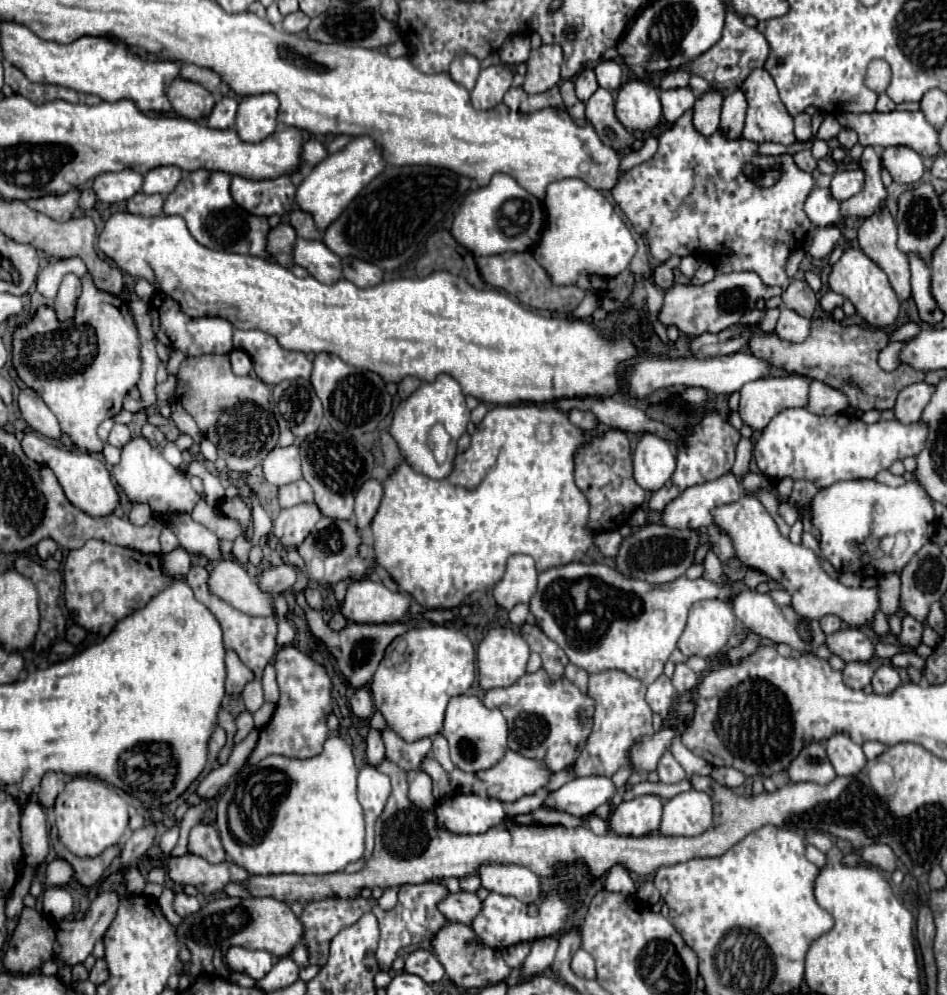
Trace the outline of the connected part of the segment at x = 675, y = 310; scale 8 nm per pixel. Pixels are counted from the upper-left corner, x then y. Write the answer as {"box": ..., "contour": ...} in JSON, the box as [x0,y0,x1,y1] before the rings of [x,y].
{"box":[659,273,779,337],"contour":[[[719,273],[713,281],[693,287],[693,285],[675,285],[665,293],[663,307],[659,311],[659,323],[669,329],[675,325],[687,337],[699,337],[703,333],[719,333],[735,323],[739,323],[741,315],[755,309],[755,301],[759,297],[769,299],[779,295],[779,287],[765,287],[761,279],[753,273]]]}

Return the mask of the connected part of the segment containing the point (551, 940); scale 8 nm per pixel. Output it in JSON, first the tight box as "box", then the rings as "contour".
{"box":[521,937,559,977],"contour":[[[547,937],[547,939],[539,939],[531,945],[531,951],[525,959],[525,963],[521,965],[521,975],[523,977],[535,977],[545,973],[555,959],[555,951],[557,951],[559,941],[555,937]]]}

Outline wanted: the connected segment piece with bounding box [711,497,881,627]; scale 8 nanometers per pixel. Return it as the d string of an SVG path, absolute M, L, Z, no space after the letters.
M741 497L735 503L715 507L711 511L713 523L721 533L729 535L739 561L747 567L761 569L761 573L773 577L785 591L791 593L791 607L805 619L821 619L823 615L837 615L851 627L869 627L879 611L879 587L845 587L837 579L831 579L819 557L803 547L791 543L781 535L777 523L767 509L755 497Z

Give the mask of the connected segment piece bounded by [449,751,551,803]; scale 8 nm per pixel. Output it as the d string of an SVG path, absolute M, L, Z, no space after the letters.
M507 751L505 757L491 769L477 771L477 773L465 773L461 769L453 769L449 773L449 781L451 781L451 787L455 787L455 793L475 793L479 797L493 797L503 803L511 803L523 795L531 795L531 793L543 789L549 777L551 777L551 773L545 771L541 761L527 759L515 751Z

